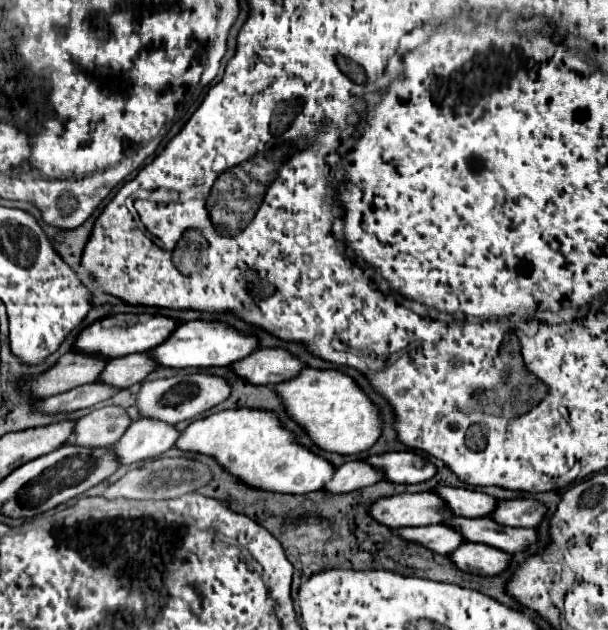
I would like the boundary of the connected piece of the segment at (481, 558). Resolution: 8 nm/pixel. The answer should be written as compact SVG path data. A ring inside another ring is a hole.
M462 542L454 552L448 554L448 558L462 572L480 576L500 574L510 564L510 554L486 544L470 544L470 542Z

